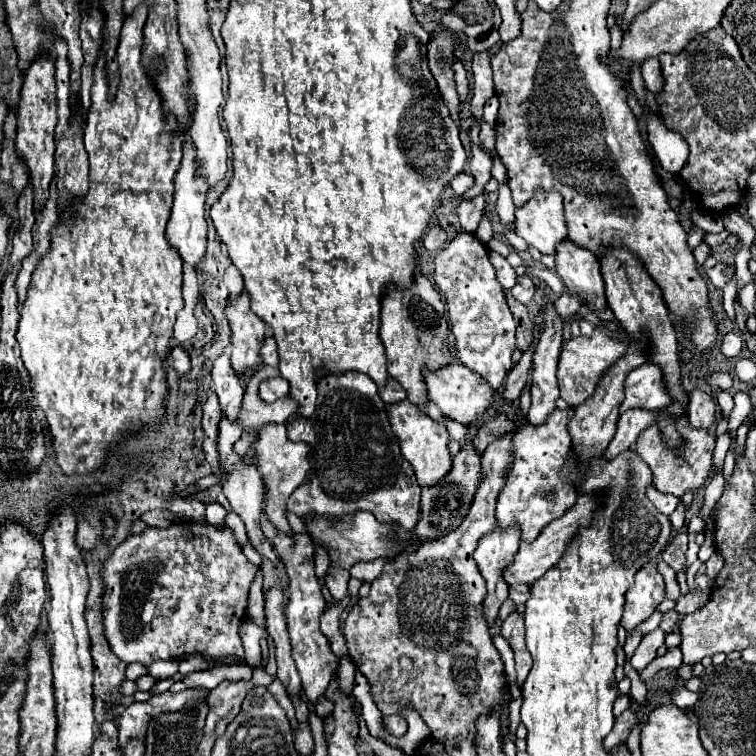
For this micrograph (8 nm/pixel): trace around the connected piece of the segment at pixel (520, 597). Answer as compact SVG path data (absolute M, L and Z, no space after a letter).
M528 584L512 586L512 588L510 588L510 598L512 598L516 604L526 604L526 600L530 598L530 586L528 586Z

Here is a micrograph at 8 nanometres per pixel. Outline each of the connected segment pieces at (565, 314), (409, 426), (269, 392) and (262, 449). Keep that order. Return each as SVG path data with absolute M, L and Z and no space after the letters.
M564 292L560 298L554 300L554 308L556 308L556 314L566 322L582 308L582 302L578 300L578 296L572 296L572 294Z
M402 400L398 404L388 406L388 414L394 434L398 436L402 456L412 464L418 484L424 488L434 486L434 482L440 482L440 478L444 478L452 466L452 456L448 452L448 440L450 440L448 430L442 424L434 422L428 414L418 410L416 404L412 404L410 400Z
M282 376L268 378L260 384L260 398L266 402L274 402L274 400L280 400L282 396L286 396L288 390L290 390L290 386Z
M262 426L262 430L254 430L254 456L258 460L258 472L264 482L264 512L270 516L270 522L286 530L288 534L292 532L286 520L286 500L288 496L304 482L306 474L310 472L308 464L308 446L304 442L292 442L286 434L286 426Z

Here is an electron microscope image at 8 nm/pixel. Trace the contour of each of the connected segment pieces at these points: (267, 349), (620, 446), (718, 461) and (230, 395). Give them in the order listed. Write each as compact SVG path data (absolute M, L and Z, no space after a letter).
M268 336L264 340L264 348L262 348L262 360L266 366L276 368L278 366L278 354L276 354L276 342L272 336Z
M628 410L618 418L618 428L616 428L616 436L612 438L610 446L604 452L604 460L612 460L618 456L618 452L628 450L636 438L640 436L642 430L646 430L650 426L650 422L654 422L656 416L654 412L648 410Z
M726 430L722 436L716 438L716 450L714 450L714 466L716 468L722 468L724 456L728 452L728 446L730 446L730 432Z
M220 354L212 366L212 390L218 394L220 408L226 412L230 420L238 416L240 402L242 402L242 382L234 376L230 366L230 356Z

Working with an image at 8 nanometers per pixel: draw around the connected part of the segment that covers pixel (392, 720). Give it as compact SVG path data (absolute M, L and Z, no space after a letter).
M392 714L390 718L382 718L382 724L384 724L384 730L390 736L402 736L406 732L406 728L408 728L406 720L400 714Z

